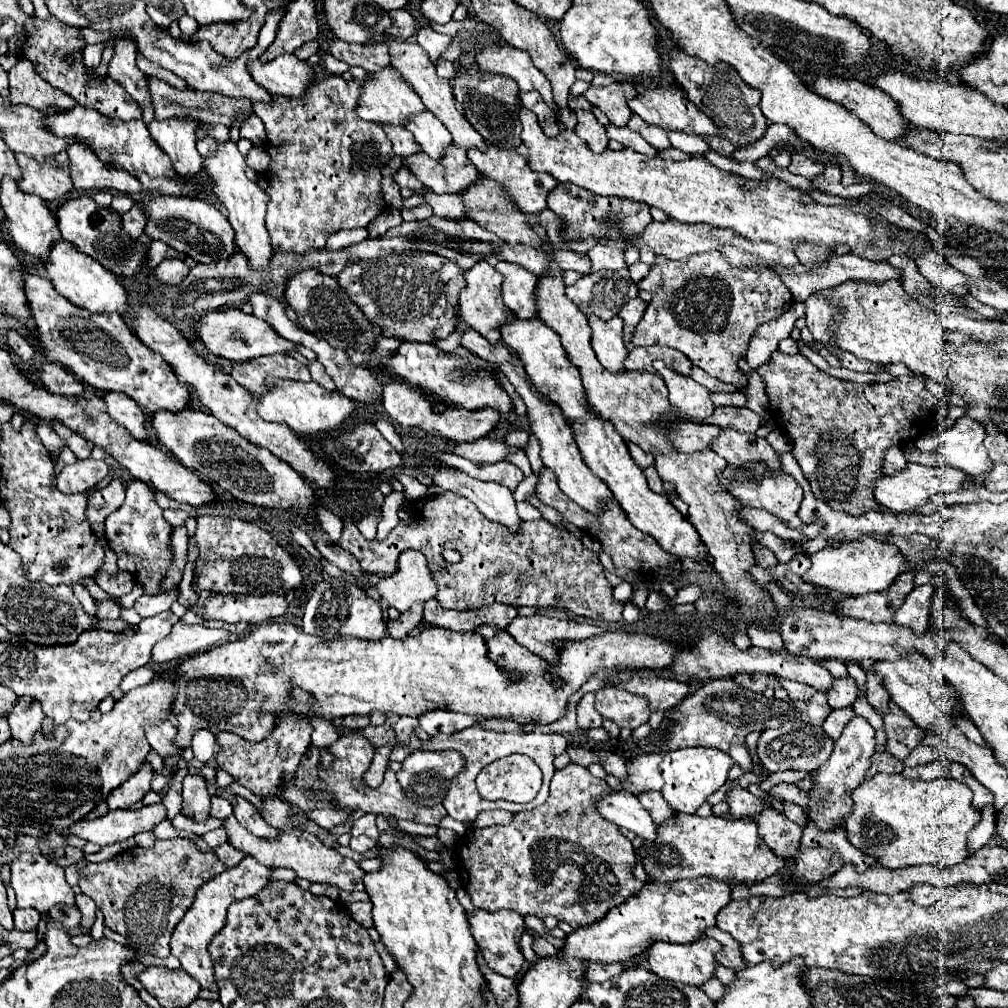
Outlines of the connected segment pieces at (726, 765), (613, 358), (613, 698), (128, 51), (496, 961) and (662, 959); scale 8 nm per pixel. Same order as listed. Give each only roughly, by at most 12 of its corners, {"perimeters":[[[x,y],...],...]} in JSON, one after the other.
{"perimeters":[[[681,748],[661,762],[661,794],[693,814],[727,782],[735,760]],[[589,316],[591,344],[609,372],[623,372],[623,320]],[[617,686],[597,692],[595,708],[619,728],[637,728],[647,698]],[[117,38],[107,76],[143,106],[143,122],[153,120],[145,74],[135,66],[137,48]],[[515,912],[469,916],[471,934],[501,976],[523,964],[523,918]],[[713,938],[655,942],[649,966],[659,978],[701,986],[715,976]]]}

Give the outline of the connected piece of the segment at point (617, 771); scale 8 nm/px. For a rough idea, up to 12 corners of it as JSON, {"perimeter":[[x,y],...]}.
{"perimeter":[[599,750],[603,768],[619,780],[627,780],[625,760],[613,752]]}

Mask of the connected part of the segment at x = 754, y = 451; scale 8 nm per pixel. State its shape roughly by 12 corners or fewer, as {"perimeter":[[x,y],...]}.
{"perimeter":[[721,428],[711,450],[731,464],[767,462],[779,470],[777,452],[767,440]]}

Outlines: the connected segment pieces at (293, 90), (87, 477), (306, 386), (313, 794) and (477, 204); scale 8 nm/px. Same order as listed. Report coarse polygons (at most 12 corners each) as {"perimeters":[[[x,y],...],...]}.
{"perimeters":[[[293,54],[247,70],[267,92],[301,96],[313,80],[311,66]],[[77,460],[57,476],[63,494],[83,494],[109,472],[103,460]],[[273,380],[257,414],[301,434],[337,430],[355,410],[317,382]],[[357,732],[319,764],[311,746],[283,798],[307,810],[345,808],[439,826],[443,804],[403,794],[395,772],[361,784],[375,750]],[[487,176],[459,196],[469,220],[509,246],[561,240],[551,210],[519,212]]]}

